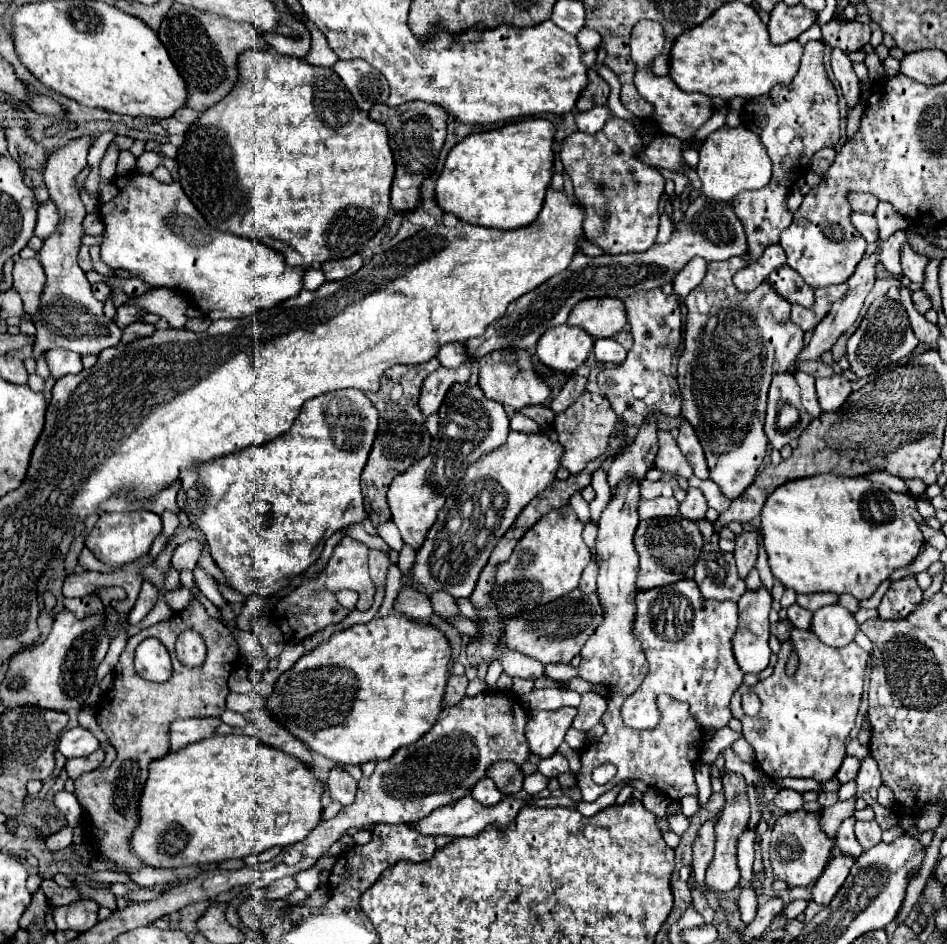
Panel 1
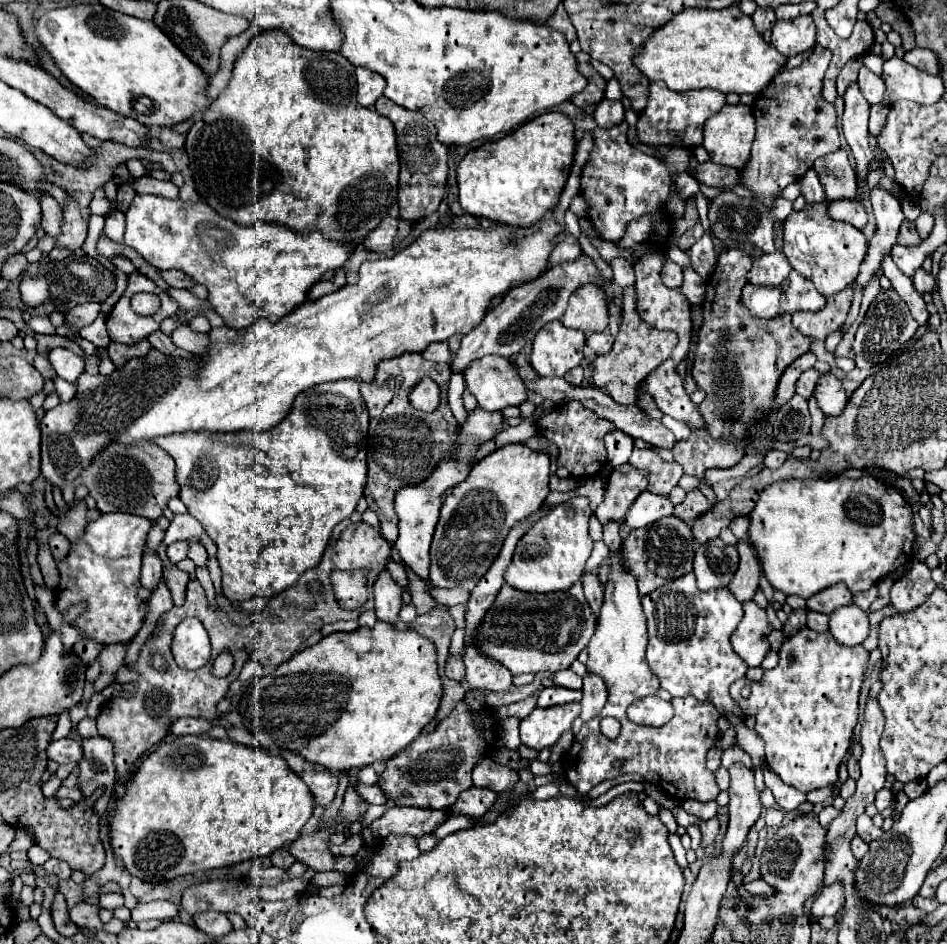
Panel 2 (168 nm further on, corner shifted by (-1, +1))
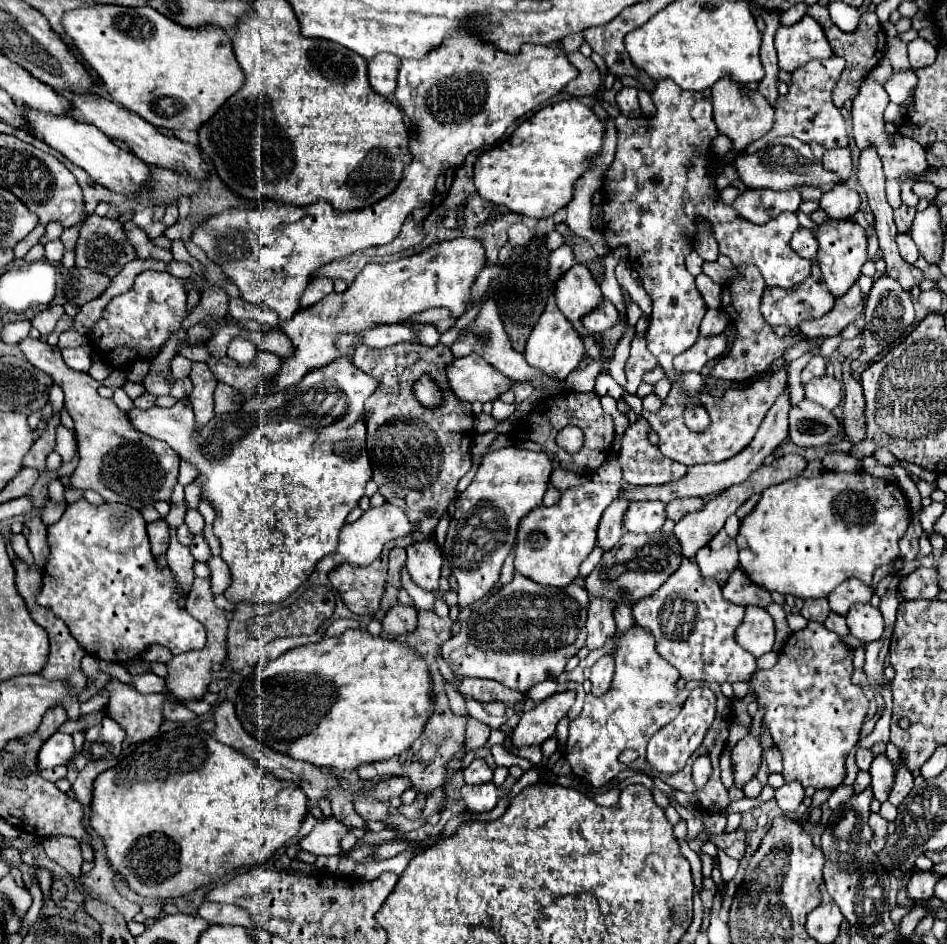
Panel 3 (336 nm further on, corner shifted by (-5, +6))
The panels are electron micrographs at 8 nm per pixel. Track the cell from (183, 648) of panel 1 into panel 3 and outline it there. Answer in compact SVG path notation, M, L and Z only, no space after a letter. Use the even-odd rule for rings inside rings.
M79 498L77 502L67 504L59 522L47 528L49 556L43 566L43 588L37 594L37 604L51 608L53 614L67 624L81 648L105 662L127 664L153 644L169 648L173 656L205 646L205 628L179 606L181 594L177 580L168 566L161 568L153 558L145 526L147 522L143 520L141 512L131 506L95 506L85 498Z

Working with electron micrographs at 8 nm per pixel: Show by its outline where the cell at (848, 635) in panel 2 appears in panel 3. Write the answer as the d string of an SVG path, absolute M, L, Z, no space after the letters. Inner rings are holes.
M871 604L853 606L853 610L849 610L847 614L847 624L849 624L849 632L865 644L881 638L885 630L885 622L879 608L873 608Z

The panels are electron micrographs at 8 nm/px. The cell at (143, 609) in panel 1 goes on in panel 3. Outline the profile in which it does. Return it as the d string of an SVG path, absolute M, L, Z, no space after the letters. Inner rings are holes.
M165 518L147 524L147 534L151 540L151 552L153 556L161 556L167 552L167 544L169 544L169 526L165 522Z

